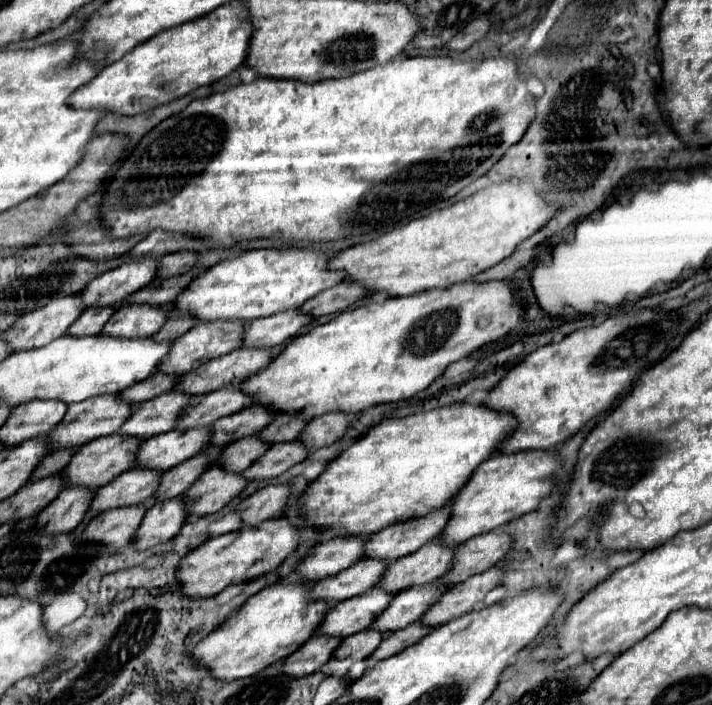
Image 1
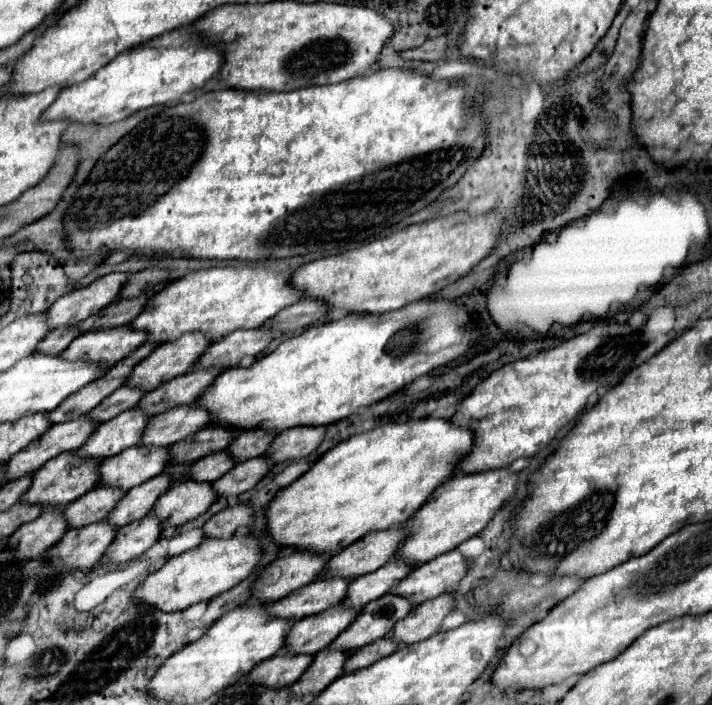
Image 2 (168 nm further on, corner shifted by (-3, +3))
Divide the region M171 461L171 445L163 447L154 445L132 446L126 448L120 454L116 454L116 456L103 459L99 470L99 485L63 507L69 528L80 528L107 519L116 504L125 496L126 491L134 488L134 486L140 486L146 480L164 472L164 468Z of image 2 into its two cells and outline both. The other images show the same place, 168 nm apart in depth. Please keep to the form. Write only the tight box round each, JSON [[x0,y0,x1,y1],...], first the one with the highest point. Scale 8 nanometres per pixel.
[[99,445,171,491],[63,485,126,528]]

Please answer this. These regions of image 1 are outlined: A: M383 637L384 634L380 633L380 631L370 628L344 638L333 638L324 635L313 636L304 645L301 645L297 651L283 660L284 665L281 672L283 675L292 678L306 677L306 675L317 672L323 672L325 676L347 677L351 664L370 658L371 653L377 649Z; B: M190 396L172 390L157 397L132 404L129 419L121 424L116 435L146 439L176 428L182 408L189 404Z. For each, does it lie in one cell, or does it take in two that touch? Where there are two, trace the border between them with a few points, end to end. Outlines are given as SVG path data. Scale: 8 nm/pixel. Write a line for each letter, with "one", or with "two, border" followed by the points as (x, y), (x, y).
A: two, border (342, 638), (332, 655), (320, 671)
B: one

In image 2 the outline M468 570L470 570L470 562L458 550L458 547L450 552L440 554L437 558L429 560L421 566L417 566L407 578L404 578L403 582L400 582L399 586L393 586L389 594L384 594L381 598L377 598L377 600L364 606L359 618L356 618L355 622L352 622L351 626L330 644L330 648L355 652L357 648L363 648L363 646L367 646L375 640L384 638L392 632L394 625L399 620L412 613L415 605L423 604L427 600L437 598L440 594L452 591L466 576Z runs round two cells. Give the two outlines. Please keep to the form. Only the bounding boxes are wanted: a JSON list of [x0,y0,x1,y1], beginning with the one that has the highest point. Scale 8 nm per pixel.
[[390,547,470,605],[330,593,414,652]]

